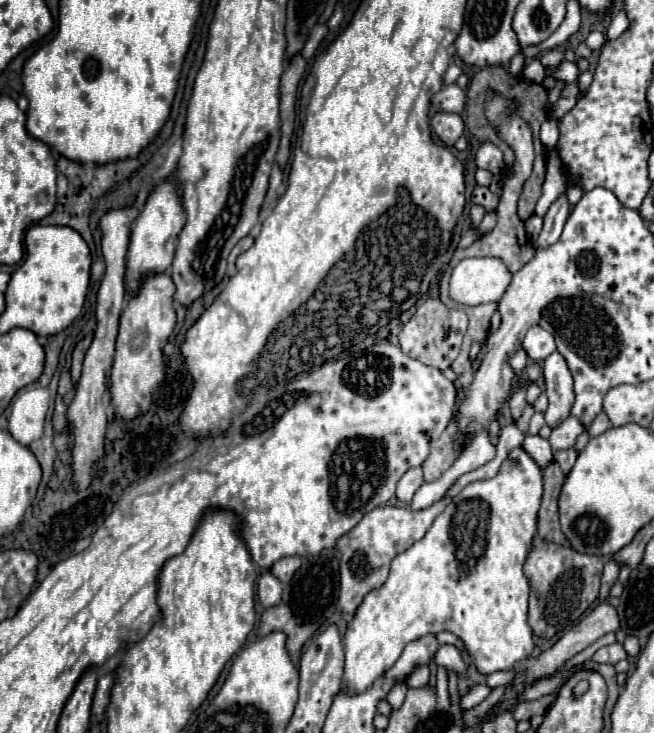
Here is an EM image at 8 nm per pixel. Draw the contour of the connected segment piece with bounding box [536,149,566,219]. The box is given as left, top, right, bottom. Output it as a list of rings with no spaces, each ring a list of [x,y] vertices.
[[[552,149],[548,153],[548,171],[546,171],[546,181],[542,185],[542,195],[536,203],[536,217],[542,219],[548,207],[564,193],[564,189],[566,189],[566,179],[562,173],[562,163],[560,163],[558,151]]]

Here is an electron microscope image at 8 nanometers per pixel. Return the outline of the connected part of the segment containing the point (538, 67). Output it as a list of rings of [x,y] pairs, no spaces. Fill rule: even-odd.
[[[534,58],[531,62],[527,63],[523,69],[523,75],[526,79],[542,83],[545,78],[545,68],[542,66],[538,58]]]

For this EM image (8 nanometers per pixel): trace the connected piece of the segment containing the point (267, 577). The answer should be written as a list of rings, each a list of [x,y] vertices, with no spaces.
[[[270,571],[260,575],[260,579],[258,579],[258,599],[266,609],[278,605],[282,601],[282,593],[284,593],[282,583]]]

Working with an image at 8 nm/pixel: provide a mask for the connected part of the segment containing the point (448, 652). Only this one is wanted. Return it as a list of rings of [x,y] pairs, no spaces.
[[[442,645],[434,657],[434,663],[436,663],[436,667],[444,667],[448,673],[460,673],[460,675],[466,673],[466,669],[464,669],[466,663],[464,663],[460,651],[454,649],[452,645]]]

